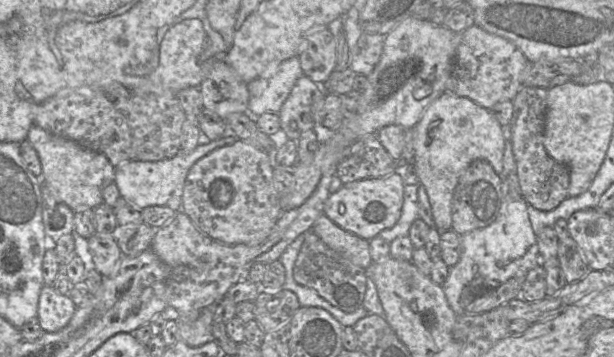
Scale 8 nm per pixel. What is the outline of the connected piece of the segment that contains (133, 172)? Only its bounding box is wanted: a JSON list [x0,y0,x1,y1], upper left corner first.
[115,129,236,211]

